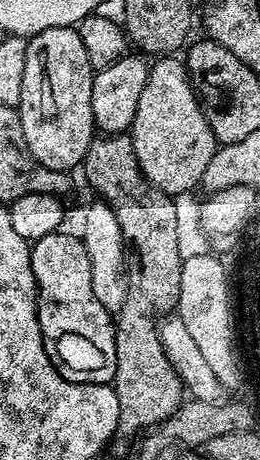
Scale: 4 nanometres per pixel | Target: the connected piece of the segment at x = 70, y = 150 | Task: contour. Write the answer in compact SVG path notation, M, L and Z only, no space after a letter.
M55 25L34 33L27 43L18 112L28 150L37 164L72 171L83 162L96 129L92 110L94 70L86 55L86 43L82 43L79 28L71 25Z

